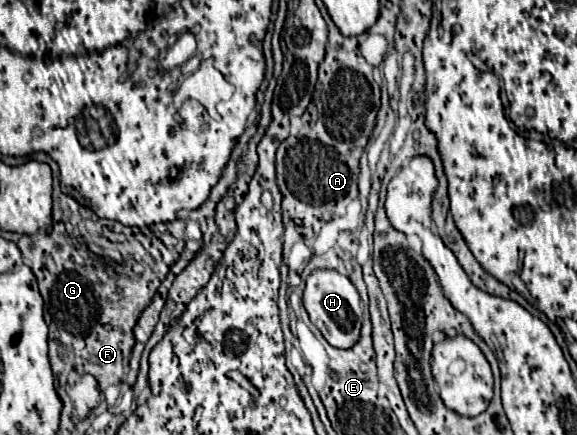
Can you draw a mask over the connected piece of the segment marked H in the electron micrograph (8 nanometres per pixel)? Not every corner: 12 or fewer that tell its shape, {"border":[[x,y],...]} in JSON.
{"border":[[336,270],[312,272],[304,308],[330,346],[362,330],[356,286]]}

